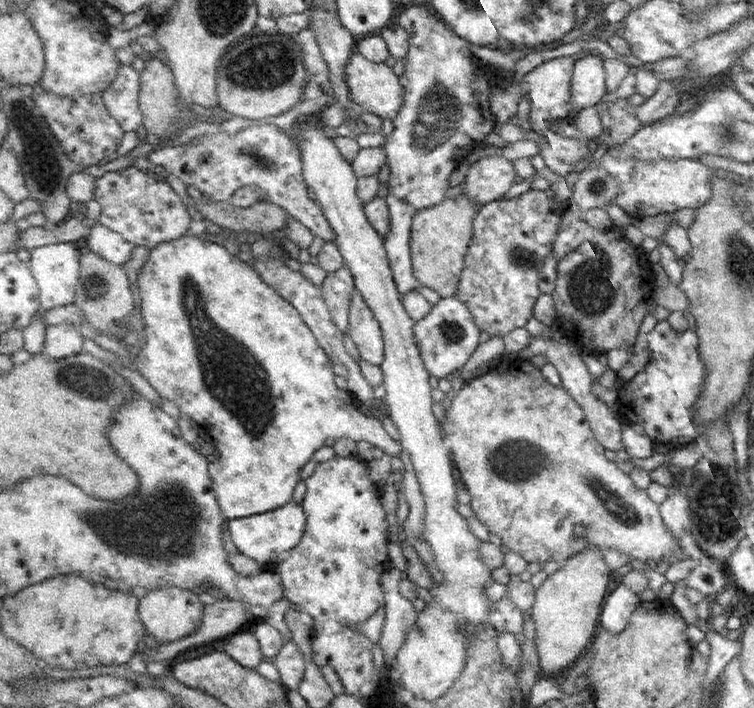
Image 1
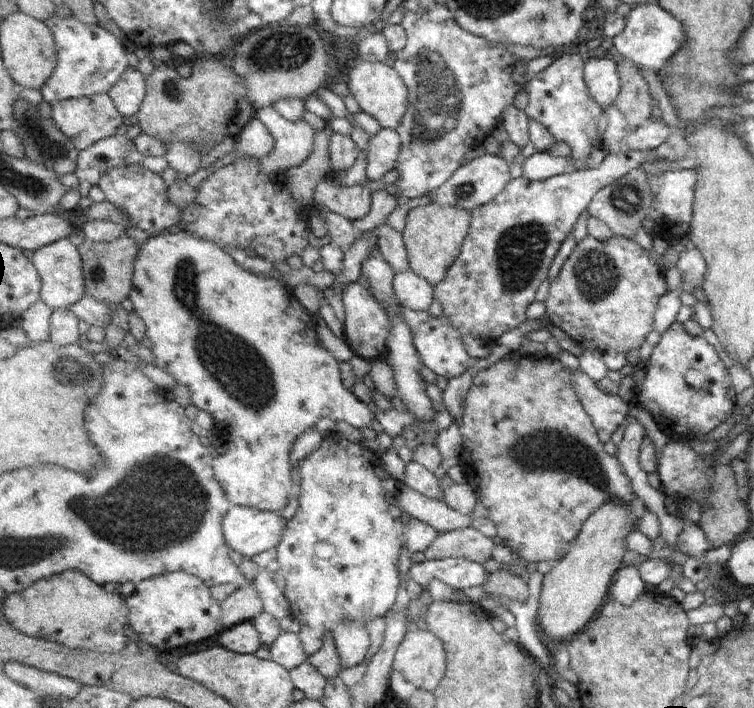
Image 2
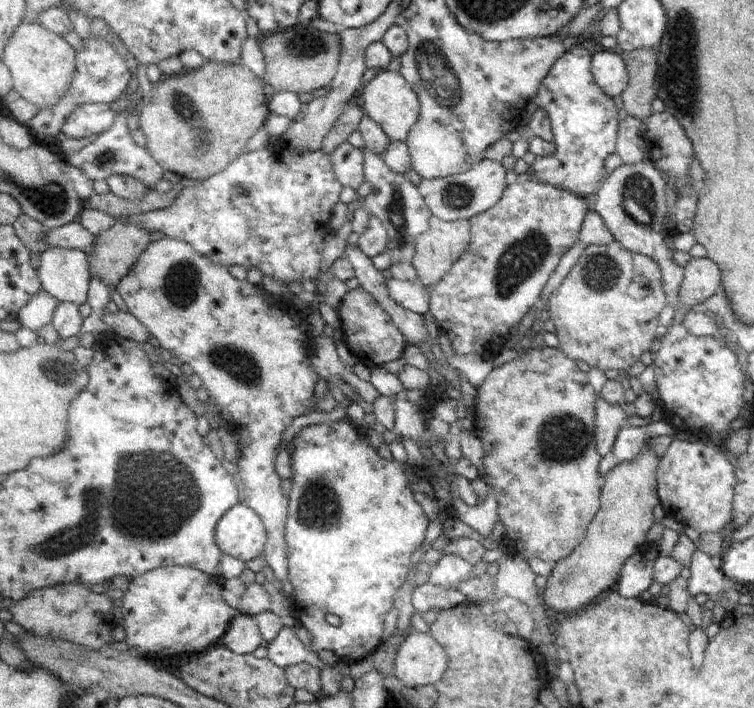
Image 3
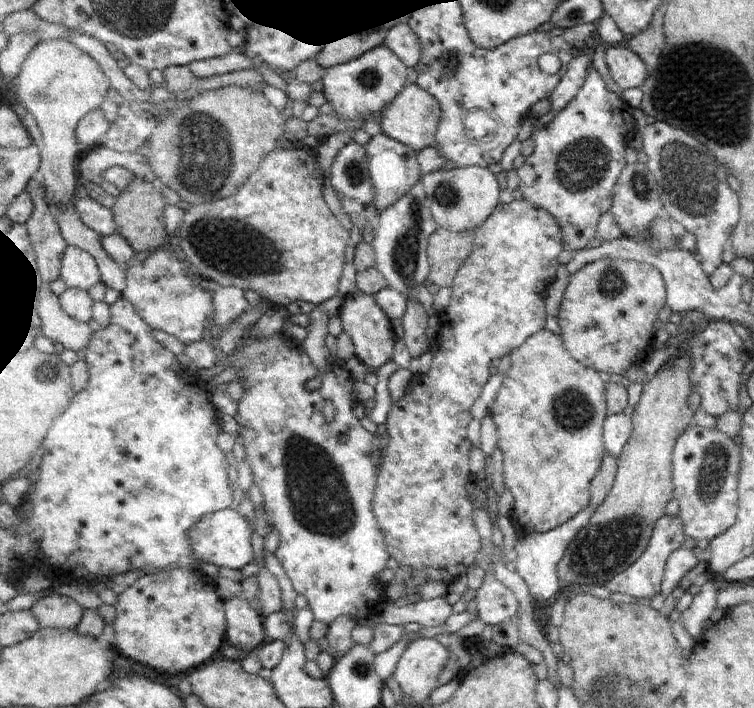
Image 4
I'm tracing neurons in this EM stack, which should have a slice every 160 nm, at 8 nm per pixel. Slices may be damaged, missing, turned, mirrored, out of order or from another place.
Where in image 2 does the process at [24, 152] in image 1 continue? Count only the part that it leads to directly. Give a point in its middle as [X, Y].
[44, 143]

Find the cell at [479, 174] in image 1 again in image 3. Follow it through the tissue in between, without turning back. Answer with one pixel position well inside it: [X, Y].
[456, 199]

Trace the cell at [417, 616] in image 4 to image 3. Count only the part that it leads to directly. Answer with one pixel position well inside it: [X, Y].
[426, 597]

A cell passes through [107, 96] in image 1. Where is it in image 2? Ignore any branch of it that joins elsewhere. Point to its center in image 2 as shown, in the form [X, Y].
[130, 93]

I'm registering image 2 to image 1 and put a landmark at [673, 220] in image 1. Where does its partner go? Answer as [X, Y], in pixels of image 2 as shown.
[677, 229]

